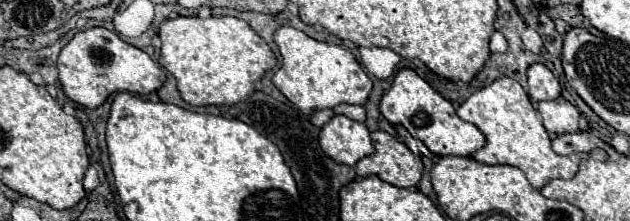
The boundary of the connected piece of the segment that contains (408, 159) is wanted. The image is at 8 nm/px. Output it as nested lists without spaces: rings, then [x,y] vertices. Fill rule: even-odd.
[[[373,131],[371,141],[375,153],[363,157],[355,165],[355,173],[359,177],[377,175],[395,187],[415,189],[423,173],[421,157],[411,153],[405,143],[385,131]]]

